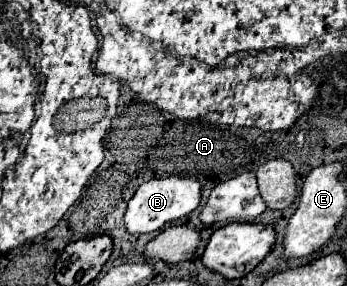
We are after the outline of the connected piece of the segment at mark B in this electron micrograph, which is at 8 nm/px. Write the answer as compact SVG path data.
M171 175L165 179L153 179L143 183L133 199L129 201L125 213L125 227L129 233L153 233L165 223L189 215L201 203L201 183L191 177Z

